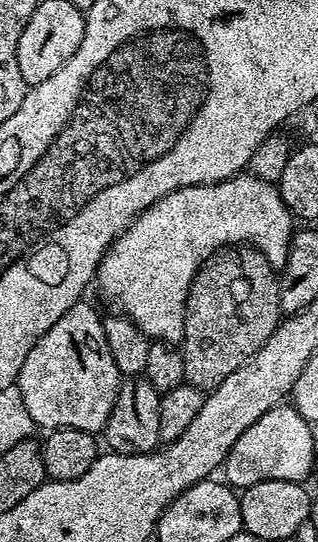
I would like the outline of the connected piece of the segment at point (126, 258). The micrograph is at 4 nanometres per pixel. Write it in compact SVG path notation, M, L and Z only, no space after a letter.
M241 172L235 174L233 178L228 178L224 182L211 182L205 186L181 186L179 190L170 192L166 196L162 196L154 204L147 206L141 214L136 215L136 219L123 230L123 232L113 240L108 251L100 257L100 264L96 268L94 277L94 286L100 289L100 294L108 302L113 302L115 309L123 314L125 318L129 318L131 322L144 333L149 340L158 342L167 342L169 344L180 344L184 341L184 317L186 316L186 300L190 292L190 284L194 280L194 276L204 265L207 258L211 258L218 250L231 248L237 244L247 244L255 246L266 256L266 260L273 268L283 268L288 259L288 248L292 244L292 235L294 233L294 215L288 206L282 200L279 189L273 183L256 177L251 172Z

